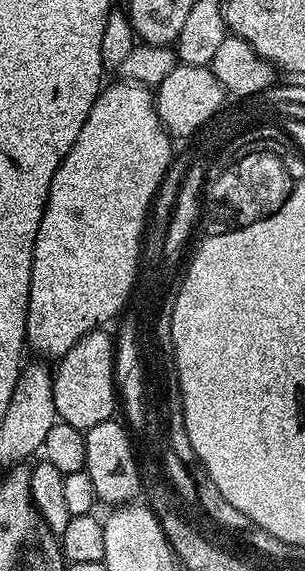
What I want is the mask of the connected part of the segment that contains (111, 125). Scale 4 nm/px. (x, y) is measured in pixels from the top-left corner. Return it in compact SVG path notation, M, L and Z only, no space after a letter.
M117 81L99 91L80 137L52 177L46 208L34 242L32 277L26 310L26 347L42 355L61 357L90 331L97 331L109 319L117 320L127 306L126 298L138 275L138 258L143 258L148 216L158 187L172 160L172 136L162 126L154 108L151 88L140 83Z

